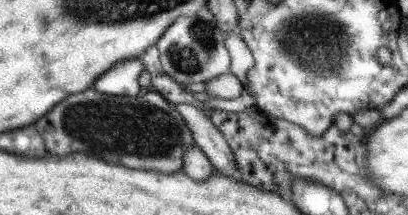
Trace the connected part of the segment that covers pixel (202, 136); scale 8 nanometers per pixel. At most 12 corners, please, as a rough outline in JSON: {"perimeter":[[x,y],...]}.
{"perimeter":[[200,105],[175,108],[222,176],[243,182],[226,139]]}

